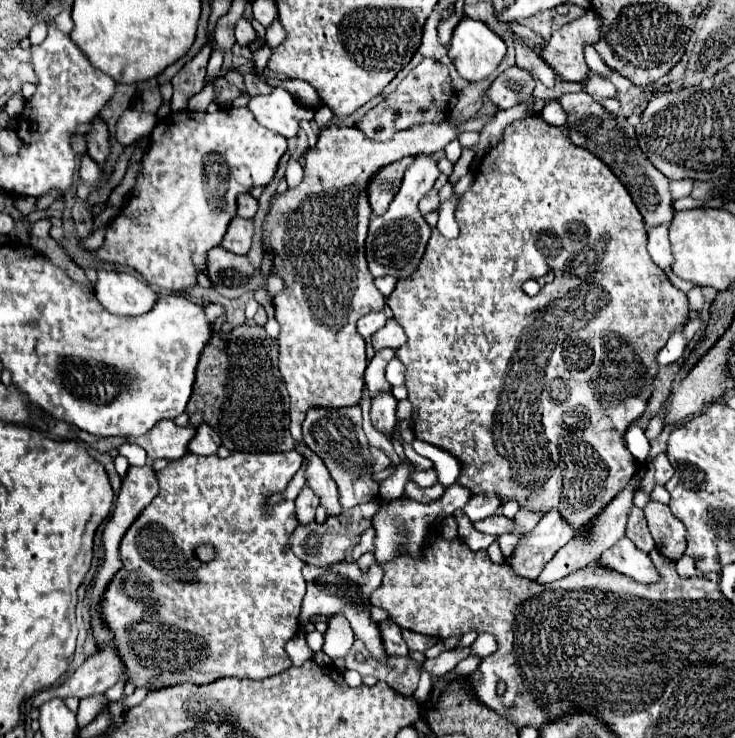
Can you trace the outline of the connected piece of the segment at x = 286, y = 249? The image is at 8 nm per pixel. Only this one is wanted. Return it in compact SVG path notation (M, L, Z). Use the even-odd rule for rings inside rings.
M443 121L439 125L427 123L427 125L411 127L407 131L399 131L399 135L395 135L395 139L387 143L379 143L365 137L365 133L359 131L357 127L329 125L319 133L317 145L313 149L307 149L303 155L305 159L303 181L297 187L287 189L285 193L273 195L263 223L263 251L273 257L273 275L279 275L285 283L283 291L275 295L273 305L275 305L275 319L281 328L277 337L279 371L287 383L287 391L291 399L289 429L297 443L303 443L301 423L309 407L357 405L365 385L363 381L363 373L367 367L365 341L357 331L357 319L361 319L371 311L381 311L385 307L385 297L377 291L373 279L367 275L367 261L363 257L367 225L371 217L367 189L373 175L381 167L395 163L407 155L413 157L423 153L433 155L453 139L457 139L457 131L449 121Z

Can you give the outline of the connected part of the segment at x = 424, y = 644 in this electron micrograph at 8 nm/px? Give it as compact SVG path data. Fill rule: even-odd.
M401 629L401 635L403 635L405 643L409 645L409 651L425 651L437 643L437 637L421 635L421 633L415 633L409 629Z

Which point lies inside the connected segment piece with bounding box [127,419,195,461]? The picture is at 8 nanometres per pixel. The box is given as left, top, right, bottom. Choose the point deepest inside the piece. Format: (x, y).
(167, 440)

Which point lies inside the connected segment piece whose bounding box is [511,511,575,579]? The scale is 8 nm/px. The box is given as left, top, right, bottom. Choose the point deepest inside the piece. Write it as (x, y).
(537, 547)

